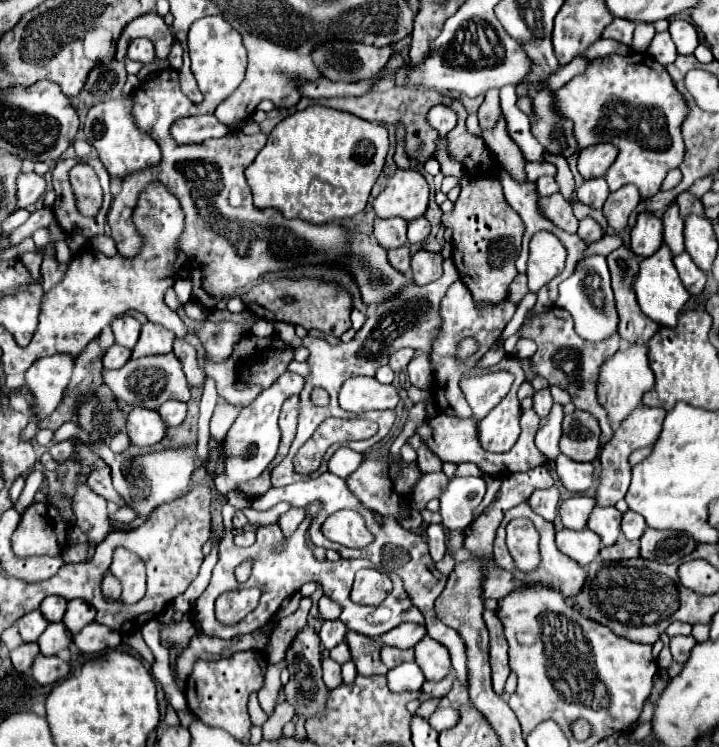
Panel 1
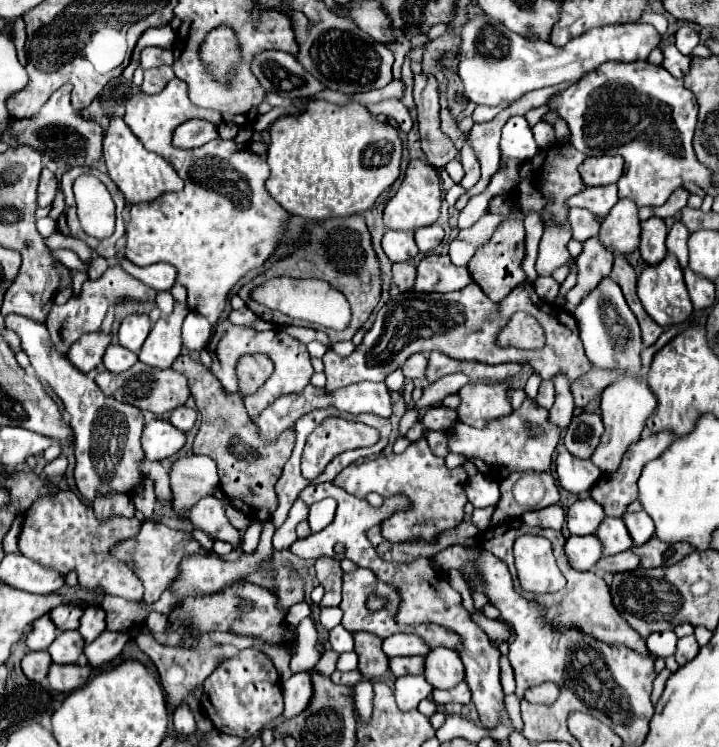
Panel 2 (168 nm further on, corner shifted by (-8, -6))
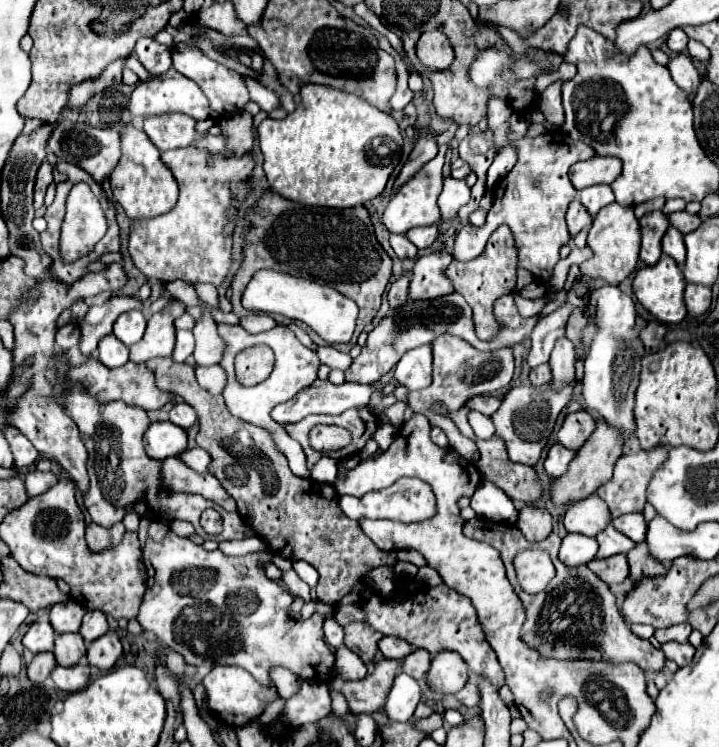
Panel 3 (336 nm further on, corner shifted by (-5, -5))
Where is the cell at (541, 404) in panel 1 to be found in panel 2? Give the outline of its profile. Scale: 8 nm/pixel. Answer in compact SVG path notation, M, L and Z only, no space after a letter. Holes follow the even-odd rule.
M541 381L535 401L537 401L541 407L545 407L545 409L551 409L551 407L553 407L553 397L555 397L553 381Z

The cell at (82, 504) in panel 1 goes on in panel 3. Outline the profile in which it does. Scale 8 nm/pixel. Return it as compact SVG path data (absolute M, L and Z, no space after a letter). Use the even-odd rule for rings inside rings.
M172 530L162 538L162 542L148 536L146 544L142 546L142 560L148 568L148 590L144 594L138 622L144 630L154 632L166 646L182 654L192 666L202 666L206 662L210 666L238 664L248 670L260 684L272 686L268 670L278 664L292 670L298 678L328 682L334 676L334 654L324 642L324 620L322 616L314 614L308 620L300 620L290 614L290 604L294 600L292 594L280 584L268 580L262 568L258 568L258 564L266 558L270 556L262 556L262 552L248 554L244 558L224 556L220 550L208 552L194 544L190 538L182 538Z

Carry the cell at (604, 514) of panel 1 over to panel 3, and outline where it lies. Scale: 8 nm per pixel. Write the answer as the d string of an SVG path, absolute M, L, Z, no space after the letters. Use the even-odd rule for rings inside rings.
M612 524L606 526L606 530L602 530L598 536L596 536L600 548L598 548L598 558L608 558L608 556L614 556L614 554L628 554L630 548L634 548L636 544L624 536L622 532L618 532Z

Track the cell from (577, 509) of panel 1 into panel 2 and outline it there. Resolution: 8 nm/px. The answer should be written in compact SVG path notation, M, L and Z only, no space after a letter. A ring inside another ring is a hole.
M579 499L567 509L567 527L571 535L591 535L597 531L605 513L593 499Z

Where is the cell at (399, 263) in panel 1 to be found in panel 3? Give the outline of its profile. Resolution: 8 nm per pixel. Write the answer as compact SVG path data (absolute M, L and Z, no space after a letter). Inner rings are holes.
M402 274L396 282L392 282L392 286L388 290L390 308L396 308L396 306L400 306L400 304L404 304L408 300L408 284L410 284L408 274Z

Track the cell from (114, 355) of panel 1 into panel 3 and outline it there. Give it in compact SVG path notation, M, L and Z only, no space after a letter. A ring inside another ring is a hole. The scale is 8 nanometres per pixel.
M106 336L98 344L100 362L108 368L120 368L128 362L128 348L114 336Z

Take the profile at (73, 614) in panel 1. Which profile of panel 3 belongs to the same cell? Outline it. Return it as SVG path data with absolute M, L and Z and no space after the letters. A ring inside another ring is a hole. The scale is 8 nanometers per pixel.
M86 610L84 620L82 620L82 628L80 628L80 634L82 634L84 642L90 644L92 640L104 636L106 632L108 632L106 616L100 610Z

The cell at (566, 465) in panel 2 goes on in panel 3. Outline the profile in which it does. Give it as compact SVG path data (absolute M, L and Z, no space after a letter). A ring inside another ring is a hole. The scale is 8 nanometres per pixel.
M554 444L550 450L548 450L548 456L544 460L544 470L552 476L552 478L560 478L568 472L568 466L570 462L574 460L576 452L564 448L562 444Z

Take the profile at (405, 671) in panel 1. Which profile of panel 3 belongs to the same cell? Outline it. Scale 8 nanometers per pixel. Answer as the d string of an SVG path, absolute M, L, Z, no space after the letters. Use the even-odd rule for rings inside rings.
M400 672L394 678L392 690L390 690L388 700L384 704L388 718L396 720L396 722L406 722L414 714L418 702L420 702L418 682L412 676L406 676Z

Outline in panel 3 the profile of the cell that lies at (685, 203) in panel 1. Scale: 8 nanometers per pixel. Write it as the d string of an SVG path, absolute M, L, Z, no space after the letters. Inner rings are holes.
M684 210L684 212L674 212L674 214L670 214L668 218L670 218L670 224L676 226L682 234L688 234L688 232L696 230L696 228L702 224L702 220L700 220L698 214L690 214L690 212L686 212L686 210Z

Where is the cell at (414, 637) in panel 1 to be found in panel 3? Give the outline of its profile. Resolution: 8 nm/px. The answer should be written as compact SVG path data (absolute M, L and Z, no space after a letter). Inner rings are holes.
M384 636L380 640L378 648L386 658L394 658L394 660L402 660L404 656L408 656L412 652L412 646L398 636Z

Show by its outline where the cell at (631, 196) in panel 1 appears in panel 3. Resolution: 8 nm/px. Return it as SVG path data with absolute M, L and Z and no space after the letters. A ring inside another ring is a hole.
M618 202L602 208L588 230L588 246L592 248L594 256L580 264L580 272L584 276L604 278L610 284L620 284L624 278L628 278L636 268L640 252L640 224L634 216L634 208Z

